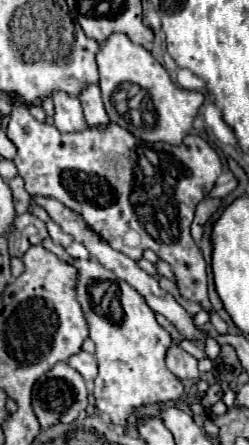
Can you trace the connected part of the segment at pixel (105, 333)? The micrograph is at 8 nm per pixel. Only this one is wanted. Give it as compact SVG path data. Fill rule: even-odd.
M94 257L70 259L70 263L78 269L76 299L88 321L90 339L96 343L98 377L94 379L94 397L98 411L116 427L124 427L138 405L178 399L184 387L164 365L170 335L156 323L154 311L134 287L120 281L110 269L104 269Z

